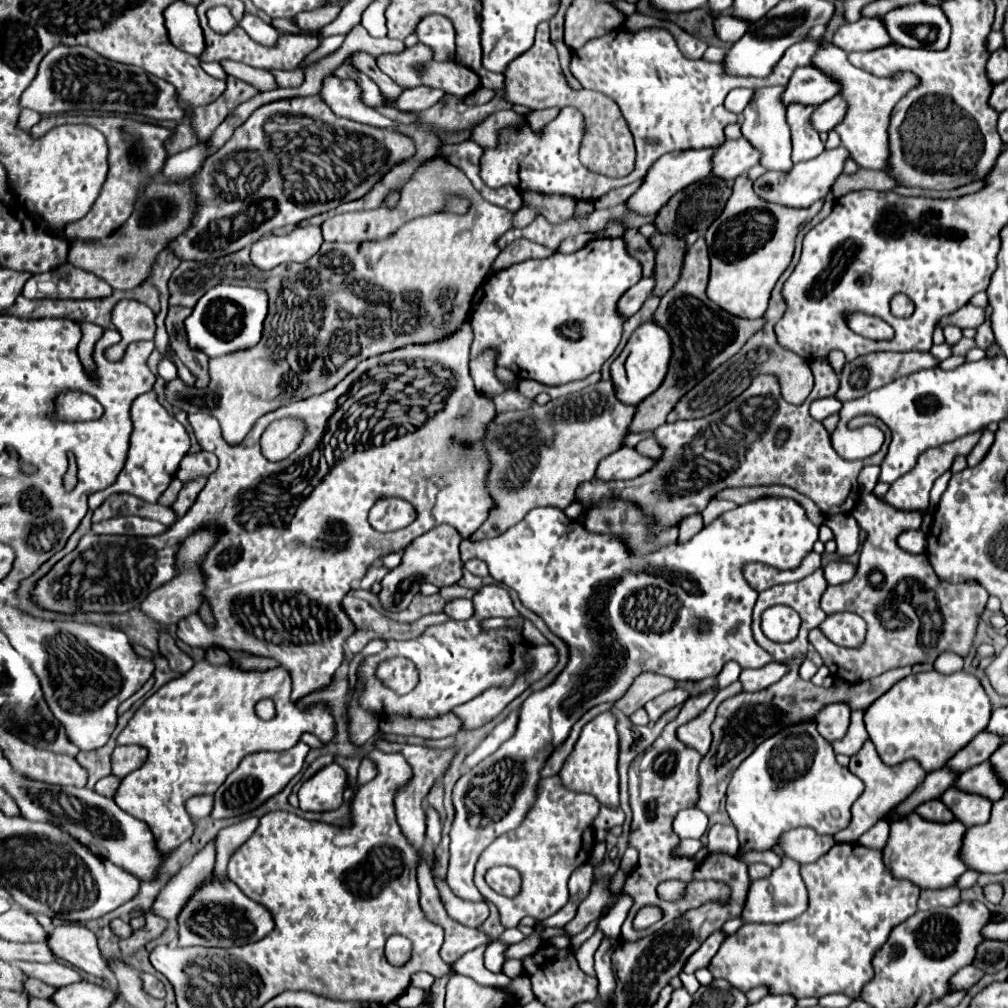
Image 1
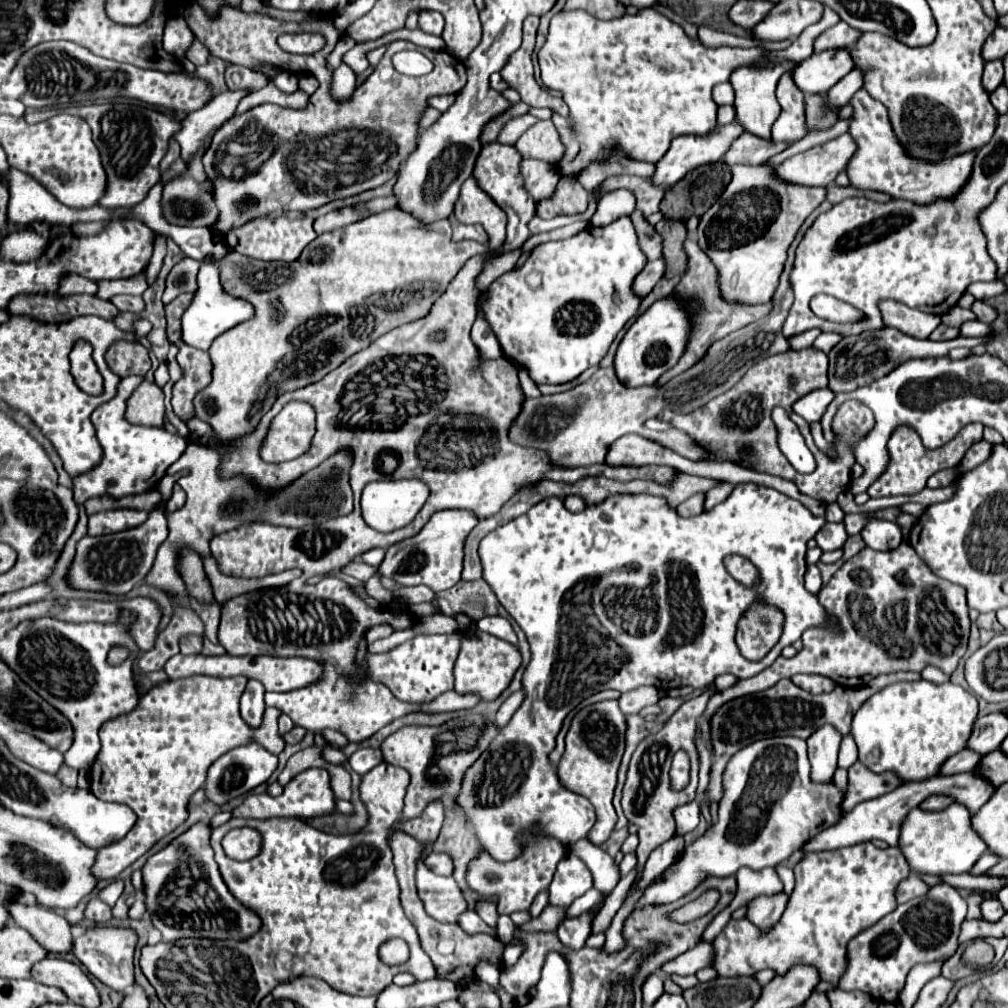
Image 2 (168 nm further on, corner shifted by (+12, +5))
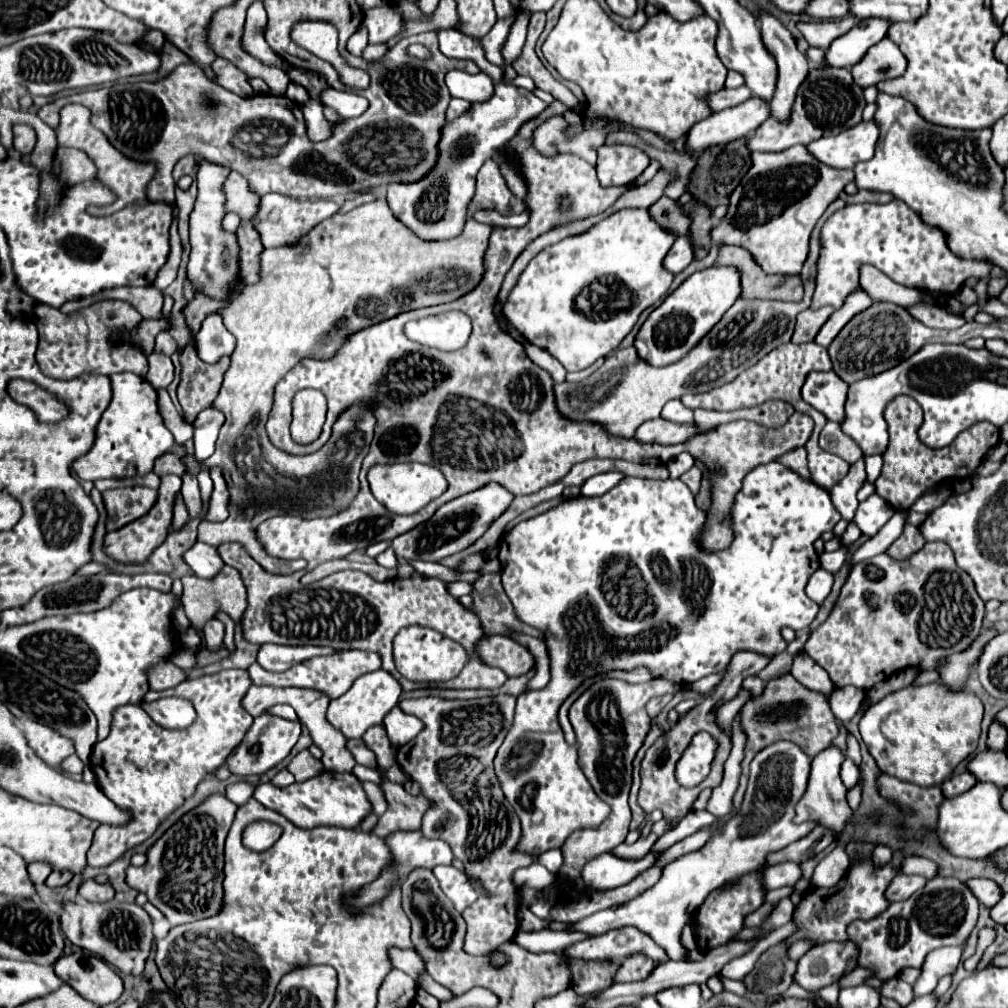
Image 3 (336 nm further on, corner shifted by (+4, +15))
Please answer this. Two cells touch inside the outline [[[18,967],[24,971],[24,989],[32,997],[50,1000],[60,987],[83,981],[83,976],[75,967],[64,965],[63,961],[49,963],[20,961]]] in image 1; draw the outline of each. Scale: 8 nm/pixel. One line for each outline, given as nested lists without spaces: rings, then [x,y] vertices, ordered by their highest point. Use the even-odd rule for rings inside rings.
[[[52,960],[49,963],[20,961],[18,967],[25,974],[41,979],[56,990],[84,980],[77,968],[64,965],[63,961],[59,960]]]
[[[25,974],[25,976],[24,989],[29,996],[50,1000],[52,994],[56,991],[54,987],[47,985],[37,977],[32,977],[28,974]]]

